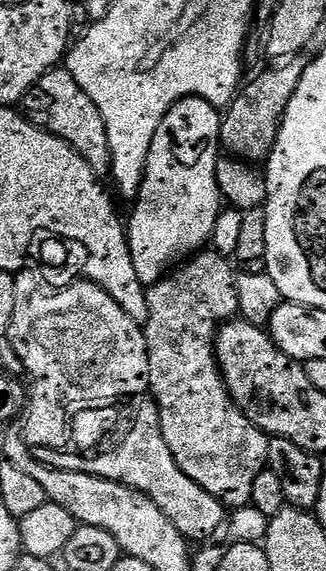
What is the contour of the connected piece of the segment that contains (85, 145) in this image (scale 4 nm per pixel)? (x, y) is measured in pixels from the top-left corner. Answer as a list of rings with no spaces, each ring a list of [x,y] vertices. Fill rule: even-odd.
[[[54,69],[45,74],[25,95],[23,114],[37,127],[67,141],[93,171],[104,173],[110,170],[111,147],[107,141],[107,125],[103,125],[103,113],[99,113],[95,101],[83,93],[79,81],[75,81],[68,69]]]

